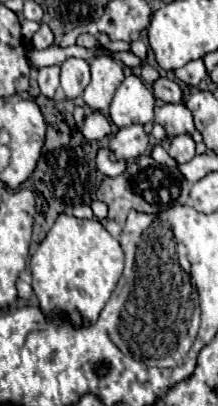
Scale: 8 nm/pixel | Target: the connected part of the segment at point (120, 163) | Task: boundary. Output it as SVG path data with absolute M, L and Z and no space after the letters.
M105 146L105 148L101 148L99 152L97 152L97 158L95 158L95 162L97 162L97 168L105 174L105 176L119 176L121 172L125 172L125 168L127 168L127 164L125 164L125 160L111 160L111 150Z

